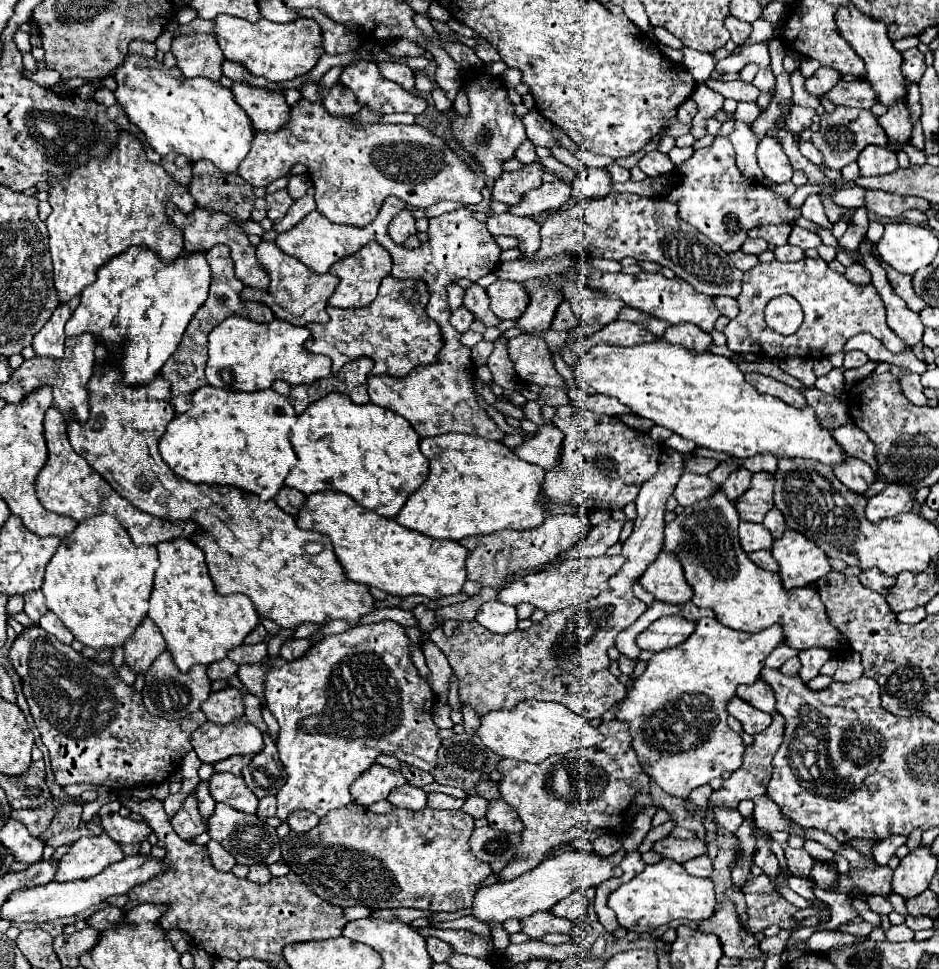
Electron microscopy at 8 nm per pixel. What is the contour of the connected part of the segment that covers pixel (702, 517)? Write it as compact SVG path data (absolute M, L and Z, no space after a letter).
M723 488L695 506L687 506L665 526L663 550L679 556L685 578L693 588L691 602L699 608L711 608L723 626L739 632L761 632L779 624L783 628L783 642L795 650L827 648L831 654L837 654L849 646L849 640L831 624L817 592L811 588L785 590L775 572L757 568L741 548L737 528L739 514L735 506L725 500Z

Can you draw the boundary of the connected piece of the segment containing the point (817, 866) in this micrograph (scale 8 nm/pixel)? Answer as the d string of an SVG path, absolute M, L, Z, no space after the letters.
M813 860L813 868L811 868L811 874L809 874L809 880L813 884L813 888L819 888L819 890L833 890L837 886L837 872L821 862L821 860Z

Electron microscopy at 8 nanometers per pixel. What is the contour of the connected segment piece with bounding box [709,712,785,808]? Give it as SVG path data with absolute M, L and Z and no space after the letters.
M775 712L775 714L773 714L773 722L771 722L771 726L769 726L765 732L757 734L757 736L755 736L755 744L753 744L753 746L749 746L749 748L745 750L743 768L741 768L741 770L737 770L737 772L733 772L733 774L731 774L731 778L729 778L729 780L725 780L723 788L711 794L709 806L725 804L727 808L737 808L737 804L739 804L741 800L745 800L745 798L753 800L755 796L765 794L765 788L767 788L767 784L769 784L769 776L771 776L771 772L773 772L771 760L773 760L773 756L775 756L777 748L781 746L783 730L785 730L785 720L781 718L781 714L779 714L779 712Z

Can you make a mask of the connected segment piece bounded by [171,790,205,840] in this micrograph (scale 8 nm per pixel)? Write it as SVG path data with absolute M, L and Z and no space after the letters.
M195 790L185 798L183 806L179 808L179 812L171 818L171 824L175 828L175 832L183 838L183 840L191 840L199 834L205 832L205 826L201 822L201 816L197 812L197 798L195 798Z

